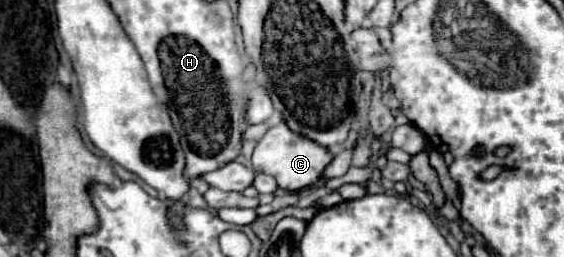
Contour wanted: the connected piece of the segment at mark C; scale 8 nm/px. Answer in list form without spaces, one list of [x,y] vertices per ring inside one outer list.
[[[279,122],[277,126],[269,128],[267,134],[259,140],[259,144],[253,150],[251,162],[253,162],[255,172],[265,172],[277,180],[279,188],[295,192],[295,190],[315,184],[321,178],[323,168],[331,162],[331,154],[319,144],[291,132],[285,122]]]

